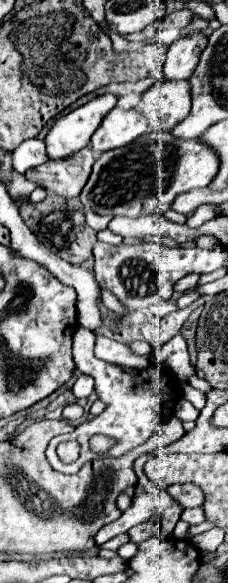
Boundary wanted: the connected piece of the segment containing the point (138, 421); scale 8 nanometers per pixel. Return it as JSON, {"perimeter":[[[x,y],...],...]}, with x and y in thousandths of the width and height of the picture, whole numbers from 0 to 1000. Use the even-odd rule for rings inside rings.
{"perimeter":[[[338,559],[320,571],[316,607],[329,624],[338,624],[338,635],[355,642],[390,642],[408,652],[417,652],[417,669],[434,676],[434,686],[452,690],[478,690],[469,700],[399,717],[390,724],[364,724],[329,734],[329,741],[294,744],[294,748],[241,748],[215,765],[206,765],[206,789],[224,792],[232,803],[250,803],[259,810],[285,810],[285,813],[320,813],[338,810],[338,803],[355,803],[355,796],[373,796],[382,789],[408,789],[417,779],[399,775],[390,768],[390,755],[399,748],[417,744],[452,744],[452,748],[478,748],[504,755],[504,765],[478,768],[461,775],[461,782],[539,782],[548,775],[566,775],[575,768],[592,768],[601,762],[627,762],[654,748],[662,748],[724,714],[750,714],[759,707],[759,696],[776,690],[776,666],[768,666],[768,686],[724,686],[732,672],[724,672],[724,655],[715,655],[715,638],[680,628],[645,631],[636,635],[636,645],[627,638],[610,635],[583,635],[583,631],[548,631],[548,628],[513,628],[513,624],[487,624],[487,621],[452,621],[434,614],[417,614],[408,607],[408,590],[417,590],[417,573],[360,559]],[[671,655],[697,655],[697,659],[671,659]],[[276,755],[338,755],[355,762],[355,779],[329,792],[311,796],[276,796],[250,782],[250,762],[276,758]]]}

